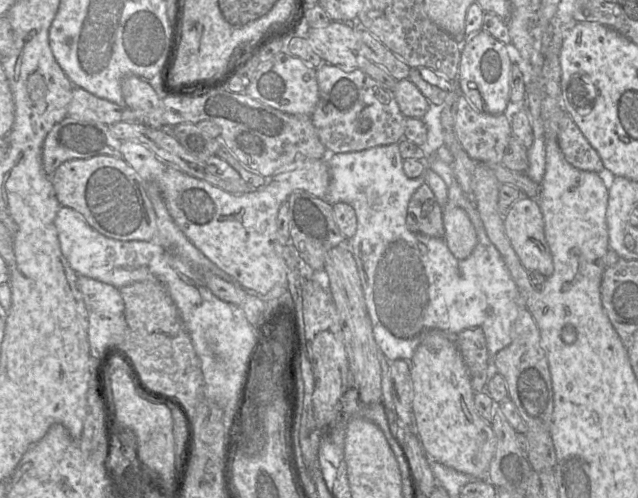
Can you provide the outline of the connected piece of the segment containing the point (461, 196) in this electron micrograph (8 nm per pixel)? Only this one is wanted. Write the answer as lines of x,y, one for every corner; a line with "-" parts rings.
397,143
361,151
328,153
326,161
330,170
330,183
324,198
331,204
348,203
355,211
357,229
351,238
347,238
347,242
357,265
374,339
389,361
410,360
423,338
431,330
440,330
456,336
472,327
480,327
483,330
489,356
495,358
500,350
512,342
512,326
517,318
520,304
523,304
520,292
499,251
488,238
475,203
462,191
455,178
450,151
442,145
435,154
426,156
432,161
430,168
446,183
448,202
467,212
477,235
477,244
466,259
457,259
444,238
430,237
408,229
406,214
409,200
425,180
409,178
405,175
404,159
401,157

